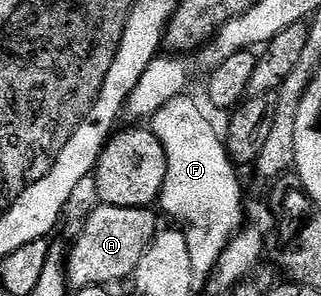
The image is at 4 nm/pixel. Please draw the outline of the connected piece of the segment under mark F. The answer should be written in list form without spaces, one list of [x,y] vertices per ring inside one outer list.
[[[182,96],[167,100],[163,108],[153,113],[151,129],[159,144],[163,144],[163,152],[167,152],[167,178],[163,180],[161,189],[160,213],[170,214],[175,221],[182,222],[177,224],[184,227],[187,249],[191,252],[194,279],[205,280],[213,273],[219,256],[243,225],[243,202],[241,206],[241,182],[237,179],[239,170],[229,160],[222,135],[209,123],[208,116],[197,107],[196,100],[189,97]]]

